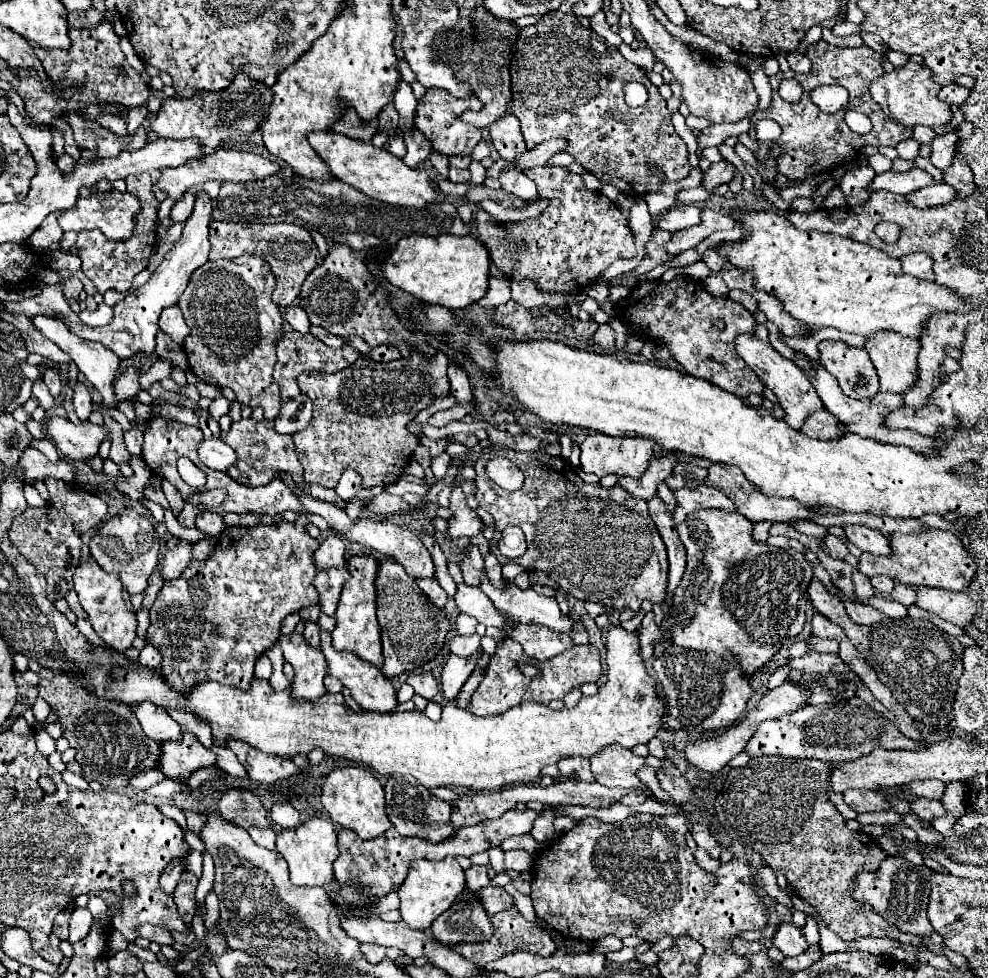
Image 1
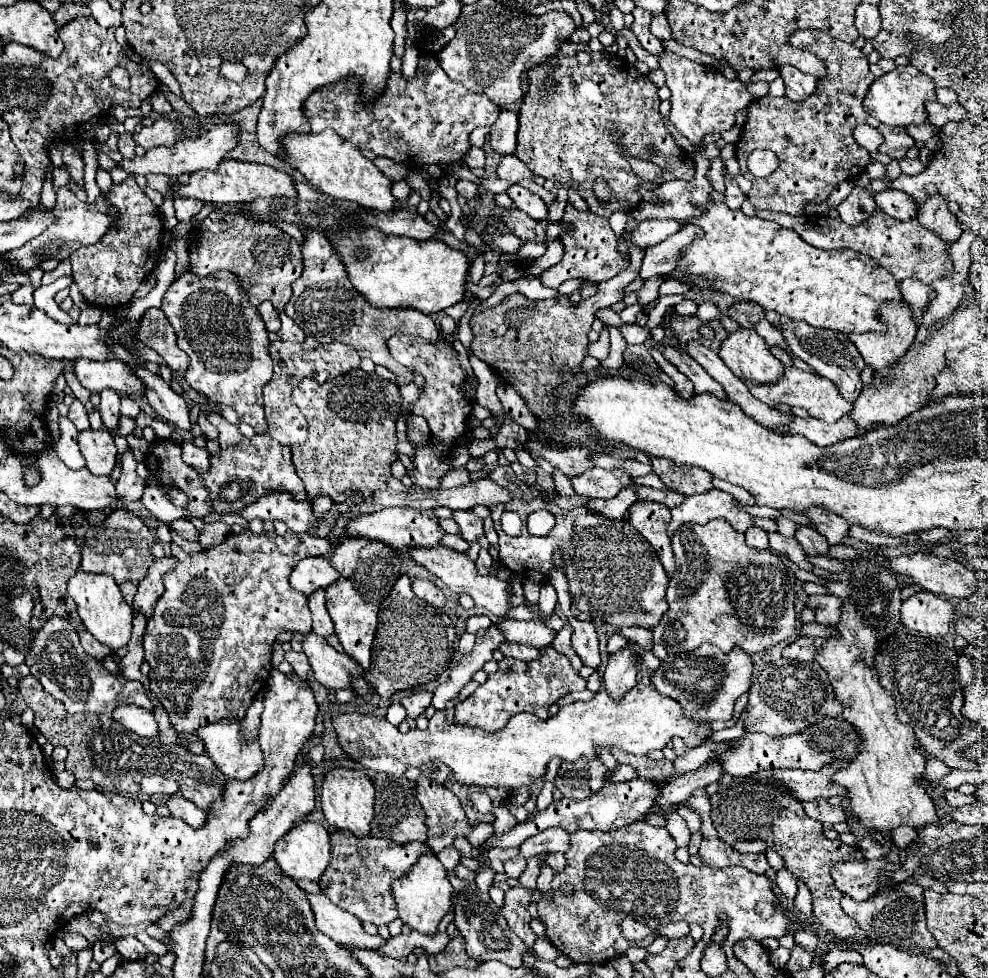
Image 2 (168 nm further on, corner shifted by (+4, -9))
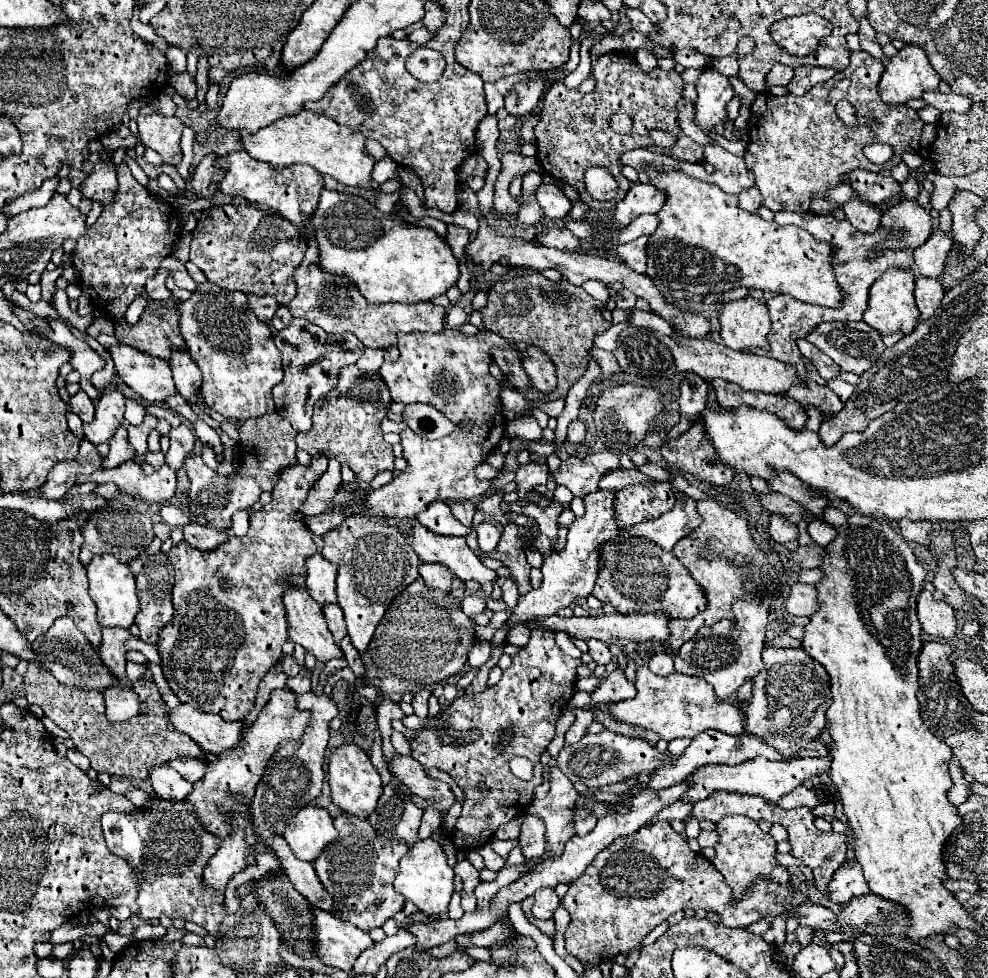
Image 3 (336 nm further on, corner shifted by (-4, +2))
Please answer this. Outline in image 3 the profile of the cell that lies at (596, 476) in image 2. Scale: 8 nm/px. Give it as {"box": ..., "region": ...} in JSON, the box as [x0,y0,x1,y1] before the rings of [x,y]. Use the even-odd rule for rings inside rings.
{"box":[552,451,620,497],"region":[[[610,451],[590,453],[584,459],[580,457],[568,457],[560,463],[560,467],[552,473],[556,485],[564,485],[572,491],[576,497],[584,497],[592,491],[596,491],[600,477],[604,477],[608,471],[618,469],[620,461]]]}

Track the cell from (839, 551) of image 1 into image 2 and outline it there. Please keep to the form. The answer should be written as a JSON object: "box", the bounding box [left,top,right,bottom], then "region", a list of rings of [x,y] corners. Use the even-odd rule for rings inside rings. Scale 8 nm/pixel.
{"box":[796,526,830,556],"region":[[[800,526],[796,532],[796,540],[800,542],[800,546],[808,556],[828,556],[830,552],[828,540],[824,540],[824,536],[820,536],[814,528]]]}

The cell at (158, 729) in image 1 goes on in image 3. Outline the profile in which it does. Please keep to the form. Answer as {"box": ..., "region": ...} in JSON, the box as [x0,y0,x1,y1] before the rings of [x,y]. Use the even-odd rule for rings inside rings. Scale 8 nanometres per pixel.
{"box":[102,687,140,723],"region":[[[112,687],[112,689],[104,691],[102,695],[104,695],[104,705],[106,705],[108,721],[122,723],[122,721],[128,721],[130,717],[138,715],[138,711],[140,711],[138,695],[132,689]]]}

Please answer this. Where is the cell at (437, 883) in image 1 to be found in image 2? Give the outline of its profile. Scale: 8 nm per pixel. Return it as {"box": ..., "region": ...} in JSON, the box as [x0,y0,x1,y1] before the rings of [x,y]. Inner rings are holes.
{"box":[392,854,452,934],"region":[[[434,854],[420,856],[420,860],[412,868],[408,868],[408,872],[404,876],[394,880],[392,882],[392,894],[396,898],[400,920],[410,930],[424,932],[424,934],[434,934],[440,920],[444,918],[444,914],[452,906],[452,884],[446,876],[444,866],[440,864],[440,860]]]}

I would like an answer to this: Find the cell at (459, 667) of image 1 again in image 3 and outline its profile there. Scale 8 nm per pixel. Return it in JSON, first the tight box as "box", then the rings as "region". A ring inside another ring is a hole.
{"box":[508,491,618,625],"region":[[[614,491],[588,493],[584,497],[584,505],[586,505],[586,513],[584,513],[584,517],[576,519],[570,525],[568,543],[566,543],[564,551],[550,553],[550,555],[544,557],[544,565],[540,569],[542,575],[544,575],[544,581],[542,581],[542,585],[538,589],[532,589],[528,595],[518,599],[518,605],[516,605],[516,609],[512,611],[510,619],[508,619],[510,625],[526,623],[532,617],[554,615],[558,609],[568,607],[578,597],[586,597],[586,595],[592,593],[594,581],[598,577],[596,565],[598,565],[602,547],[618,535],[614,507],[612,507],[614,505]]]}

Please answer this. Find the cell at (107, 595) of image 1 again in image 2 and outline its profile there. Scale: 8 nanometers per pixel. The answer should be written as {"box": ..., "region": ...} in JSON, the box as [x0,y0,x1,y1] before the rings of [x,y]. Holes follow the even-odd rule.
{"box":[68,570,134,652],"region":[[[78,570],[68,580],[68,592],[78,606],[78,614],[82,618],[82,624],[88,628],[88,632],[96,640],[100,640],[104,646],[112,648],[114,652],[128,644],[130,634],[132,634],[134,614],[132,614],[132,608],[124,602],[120,588],[110,574],[86,574],[86,572]]]}

